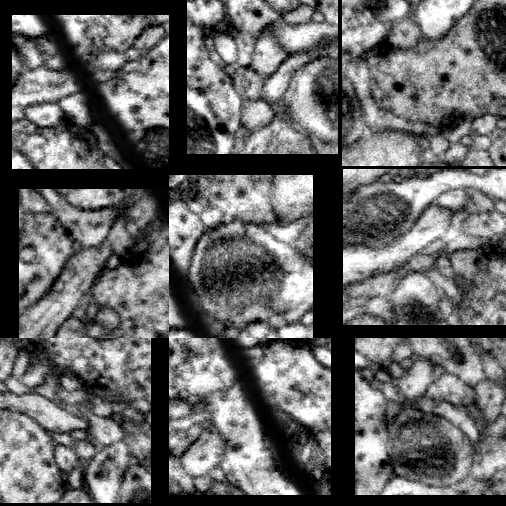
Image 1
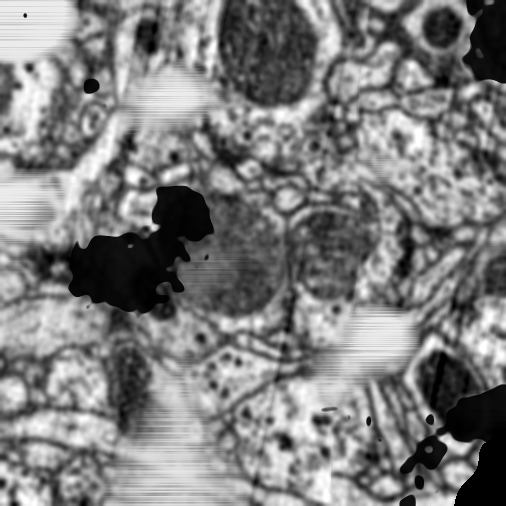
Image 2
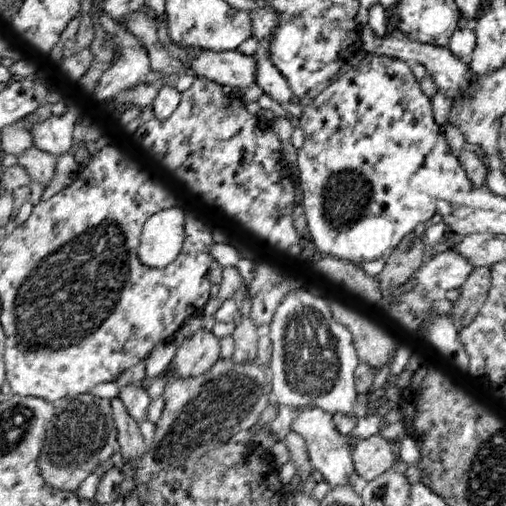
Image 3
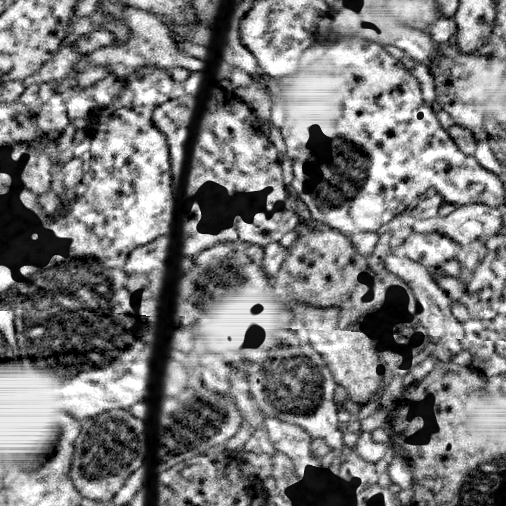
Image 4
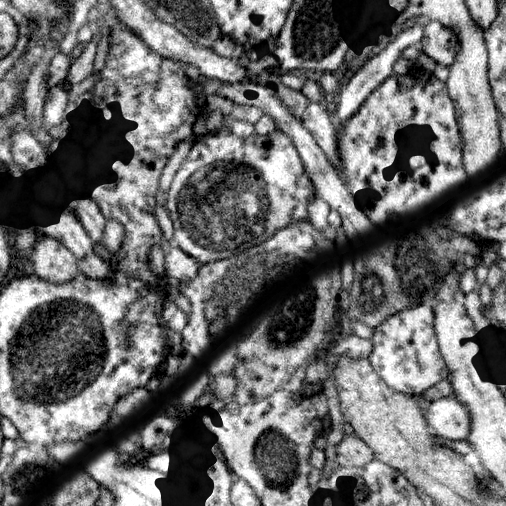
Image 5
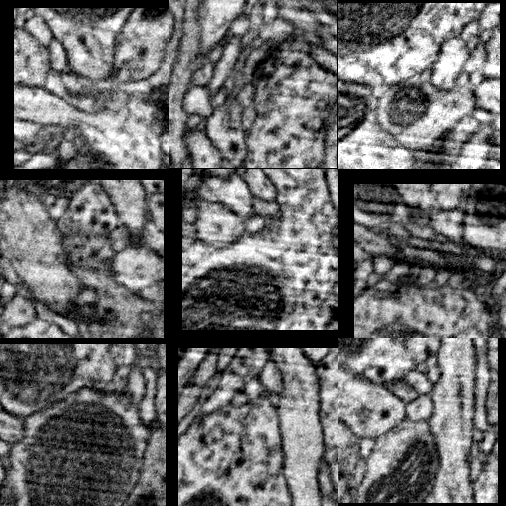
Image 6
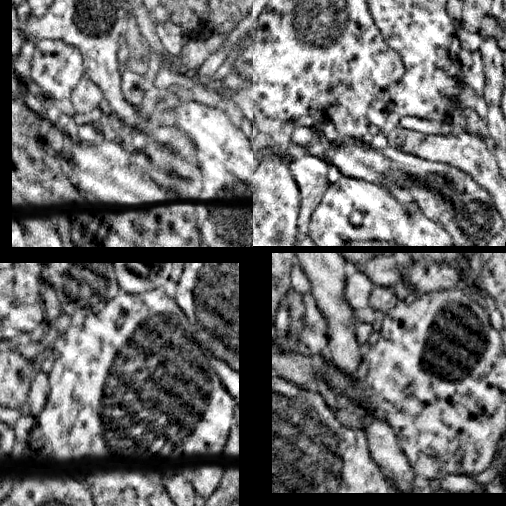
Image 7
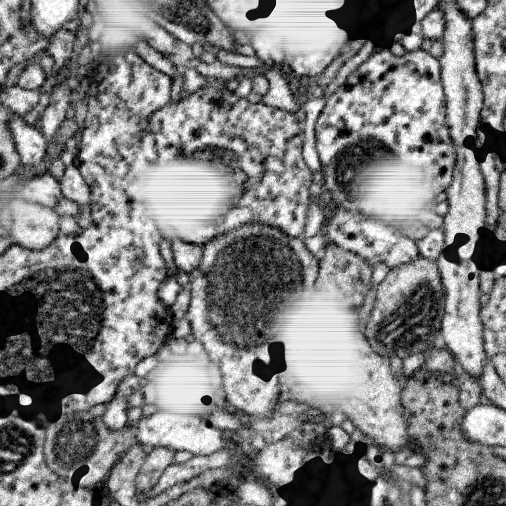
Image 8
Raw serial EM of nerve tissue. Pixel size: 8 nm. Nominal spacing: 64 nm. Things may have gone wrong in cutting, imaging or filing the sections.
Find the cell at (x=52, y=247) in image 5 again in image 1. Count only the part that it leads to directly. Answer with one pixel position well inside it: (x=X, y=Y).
(x=205, y=454)

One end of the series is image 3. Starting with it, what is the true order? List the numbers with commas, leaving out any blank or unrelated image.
3, 4, 1, 7, 8, 6, 2, 5

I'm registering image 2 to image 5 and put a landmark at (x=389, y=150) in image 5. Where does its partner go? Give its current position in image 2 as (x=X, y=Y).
(x=318, y=430)

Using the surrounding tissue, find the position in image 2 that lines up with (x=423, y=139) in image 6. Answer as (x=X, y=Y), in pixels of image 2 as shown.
(x=114, y=34)

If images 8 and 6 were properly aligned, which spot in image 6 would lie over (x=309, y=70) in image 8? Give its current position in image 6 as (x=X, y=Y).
(x=493, y=253)

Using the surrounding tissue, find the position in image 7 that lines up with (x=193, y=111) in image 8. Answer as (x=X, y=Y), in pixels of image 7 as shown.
(x=360, y=83)

